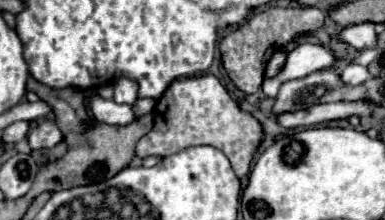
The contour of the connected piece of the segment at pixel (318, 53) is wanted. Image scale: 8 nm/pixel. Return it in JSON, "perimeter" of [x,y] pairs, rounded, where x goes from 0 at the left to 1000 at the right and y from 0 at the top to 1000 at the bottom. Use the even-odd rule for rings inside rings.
{"perimeter":[[[782,195],[751,241],[735,323],[709,359],[683,368],[683,423],[694,441],[714,441],[719,414],[725,414],[725,386],[740,359],[792,350],[792,341],[803,341],[813,323],[855,314],[855,305],[870,295],[875,268],[881,268],[881,250],[860,214],[829,205],[829,195]]]}

